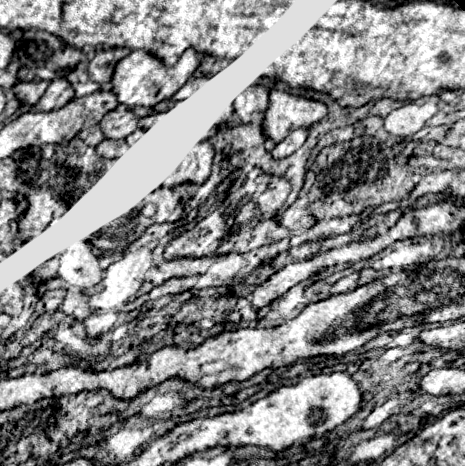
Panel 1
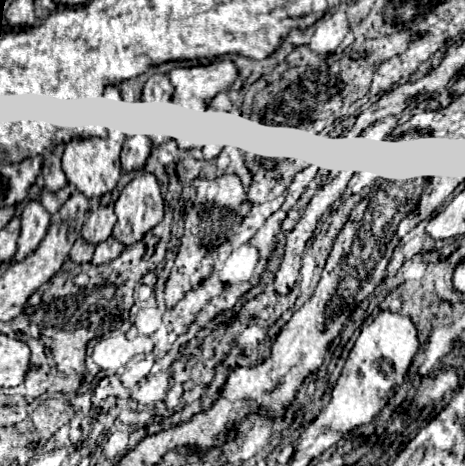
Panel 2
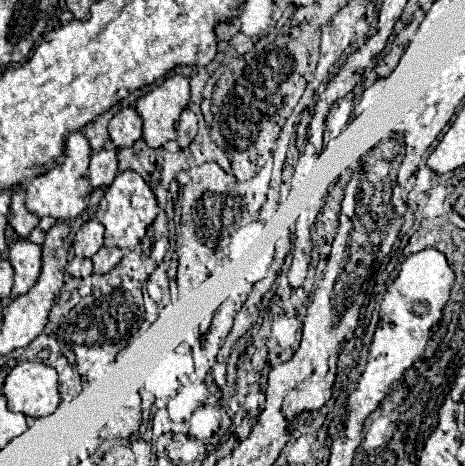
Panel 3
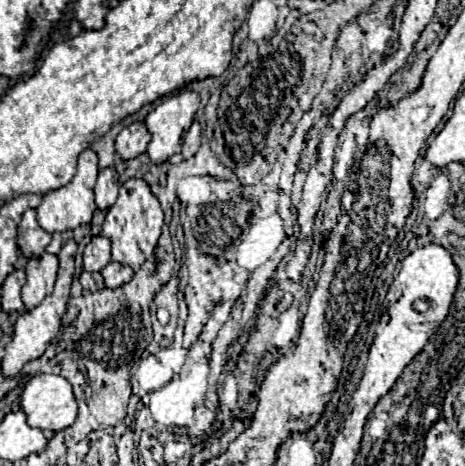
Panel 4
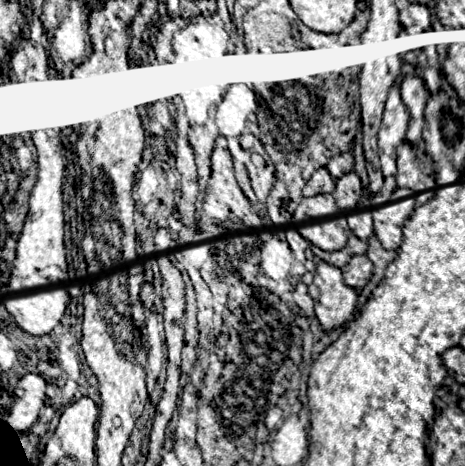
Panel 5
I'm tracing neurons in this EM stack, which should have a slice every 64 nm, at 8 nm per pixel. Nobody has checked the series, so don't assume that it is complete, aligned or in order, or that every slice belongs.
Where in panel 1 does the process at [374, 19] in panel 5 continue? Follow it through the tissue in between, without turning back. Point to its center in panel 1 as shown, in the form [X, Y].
[59, 127]

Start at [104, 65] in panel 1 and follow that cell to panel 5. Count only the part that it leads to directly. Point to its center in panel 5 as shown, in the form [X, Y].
[415, 171]

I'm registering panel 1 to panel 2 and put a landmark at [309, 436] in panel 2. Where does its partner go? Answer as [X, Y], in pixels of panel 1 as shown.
[203, 432]

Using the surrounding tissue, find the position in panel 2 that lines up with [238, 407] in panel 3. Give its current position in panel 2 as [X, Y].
[189, 397]

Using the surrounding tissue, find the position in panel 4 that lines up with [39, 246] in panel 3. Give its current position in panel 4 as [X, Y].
[50, 257]

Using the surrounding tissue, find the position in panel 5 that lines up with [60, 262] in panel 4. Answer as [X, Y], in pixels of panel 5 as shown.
[382, 169]

